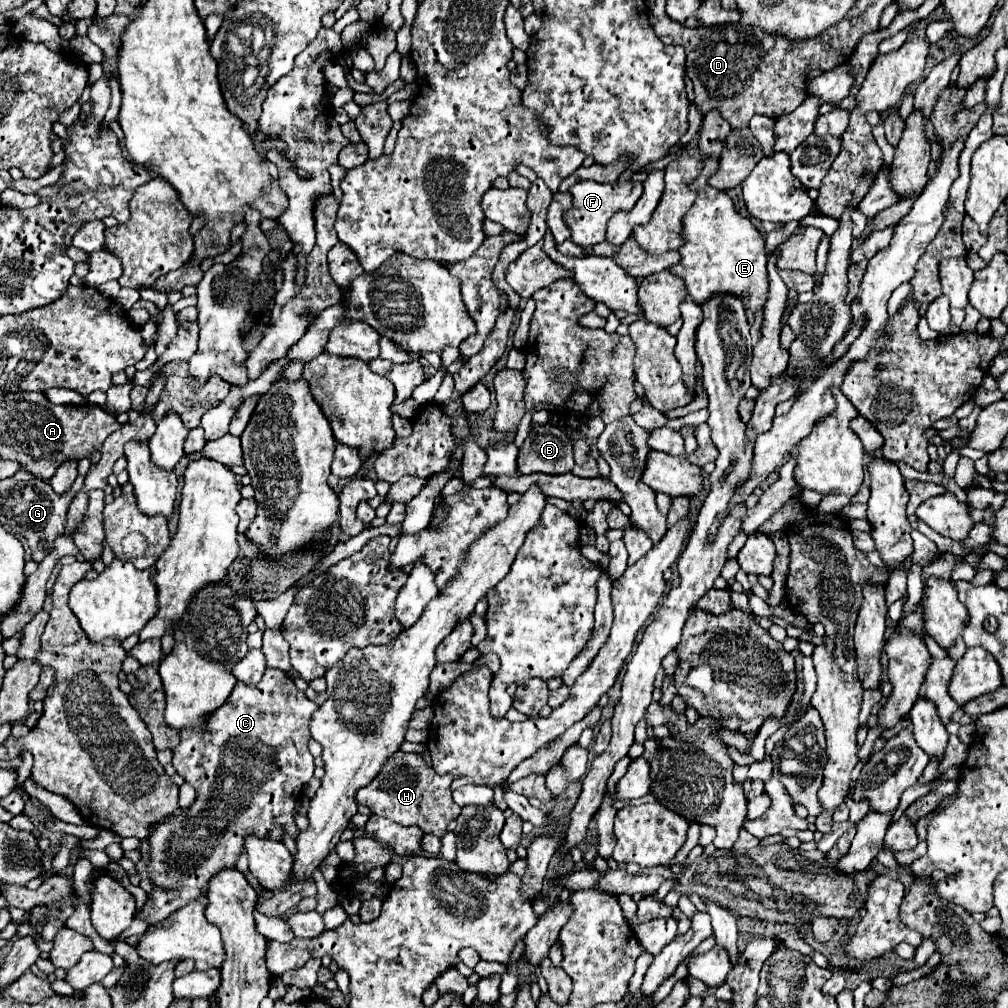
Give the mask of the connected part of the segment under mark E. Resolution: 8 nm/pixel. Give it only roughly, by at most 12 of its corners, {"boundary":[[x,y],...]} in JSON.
{"boundary":[[690,188],[682,260],[670,268],[704,304],[732,294],[752,312],[768,300],[764,236],[732,198]]}

